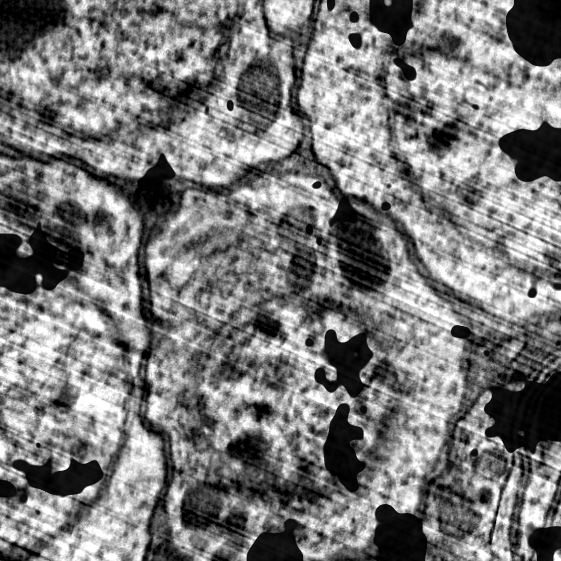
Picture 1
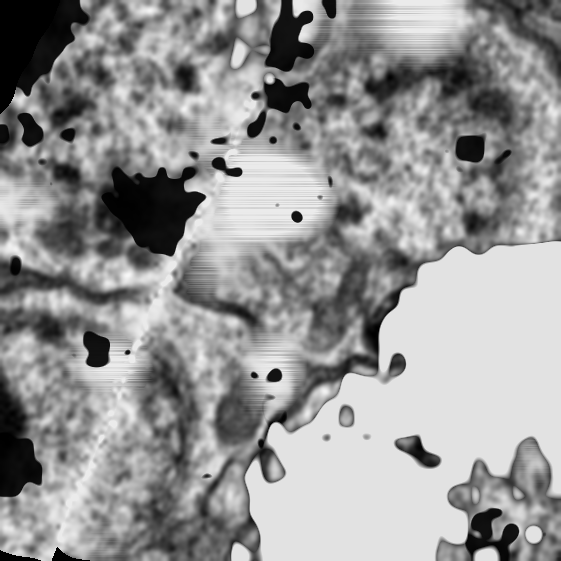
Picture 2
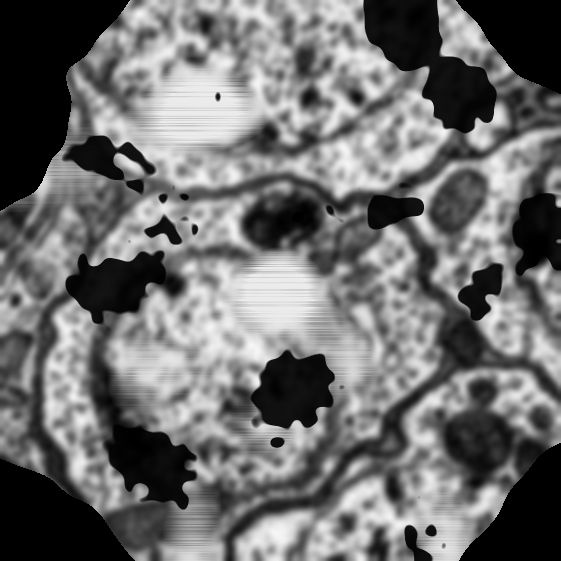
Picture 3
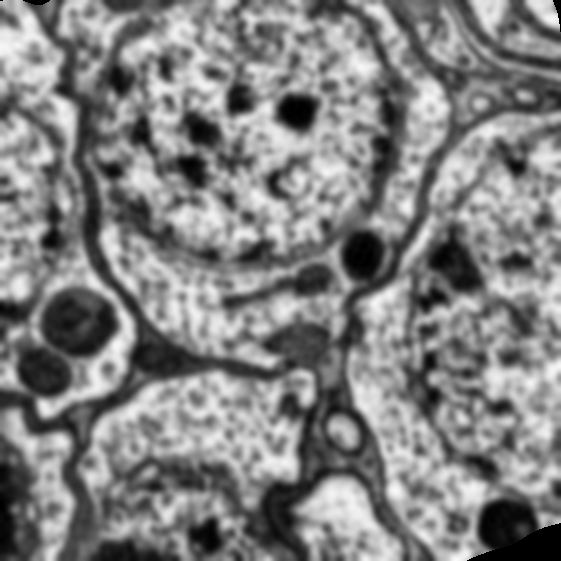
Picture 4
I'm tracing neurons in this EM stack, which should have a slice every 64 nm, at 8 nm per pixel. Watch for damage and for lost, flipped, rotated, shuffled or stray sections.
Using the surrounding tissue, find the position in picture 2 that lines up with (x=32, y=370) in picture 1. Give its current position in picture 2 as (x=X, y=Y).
(x=146, y=91)

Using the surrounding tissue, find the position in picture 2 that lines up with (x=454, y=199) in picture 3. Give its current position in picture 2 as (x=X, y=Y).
(x=245, y=403)

